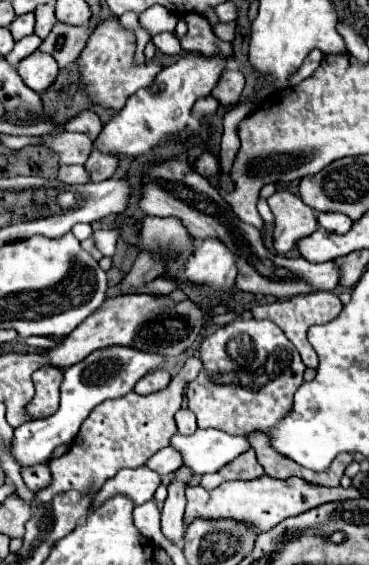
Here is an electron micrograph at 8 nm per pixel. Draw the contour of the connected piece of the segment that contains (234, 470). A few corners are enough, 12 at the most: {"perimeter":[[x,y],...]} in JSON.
{"perimeter":[[247,449],[235,461],[213,475],[201,477],[201,487],[211,491],[225,481],[255,479],[263,467],[255,449]]}

